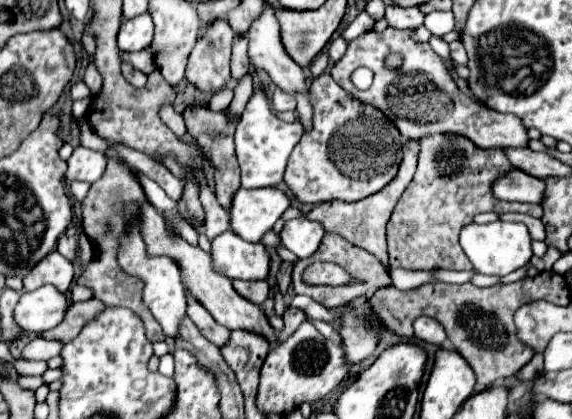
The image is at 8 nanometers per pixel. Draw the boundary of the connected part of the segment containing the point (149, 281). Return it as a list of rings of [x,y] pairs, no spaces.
[[[128,216],[126,224],[128,224],[128,234],[122,238],[122,246],[120,246],[120,252],[118,252],[118,262],[128,274],[138,276],[138,278],[144,280],[144,284],[146,284],[144,286],[146,306],[152,310],[154,318],[160,322],[164,334],[170,336],[170,338],[176,338],[178,330],[180,330],[180,322],[186,316],[186,294],[184,294],[184,288],[182,288],[182,282],[180,282],[180,272],[176,268],[176,264],[166,256],[158,256],[158,258],[148,258],[146,256],[146,246],[144,246],[144,240],[140,236],[136,216]]]

